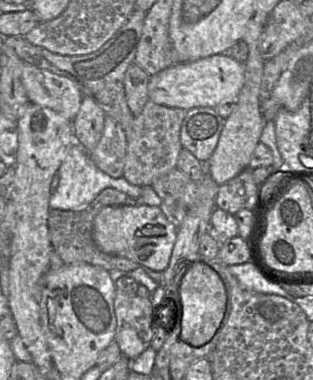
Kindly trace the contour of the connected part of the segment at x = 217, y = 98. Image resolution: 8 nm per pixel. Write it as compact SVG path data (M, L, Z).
M217 54L193 62L177 63L150 76L149 100L166 107L190 110L196 107L215 108L219 104L236 102L244 85L245 64L226 55Z

